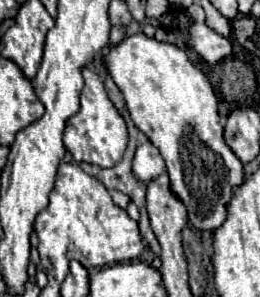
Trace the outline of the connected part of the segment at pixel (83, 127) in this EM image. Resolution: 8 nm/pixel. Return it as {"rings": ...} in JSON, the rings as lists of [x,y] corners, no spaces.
{"rings":[[[83,68],[81,74],[85,80],[85,86],[81,90],[81,108],[75,116],[71,116],[67,120],[65,132],[63,132],[63,142],[65,142],[65,148],[73,154],[73,158],[77,162],[89,162],[89,164],[97,164],[101,168],[111,168],[121,160],[121,156],[127,148],[127,126],[125,126],[125,120],[121,118],[121,114],[115,110],[115,106],[107,98],[103,80],[89,68]]]}

